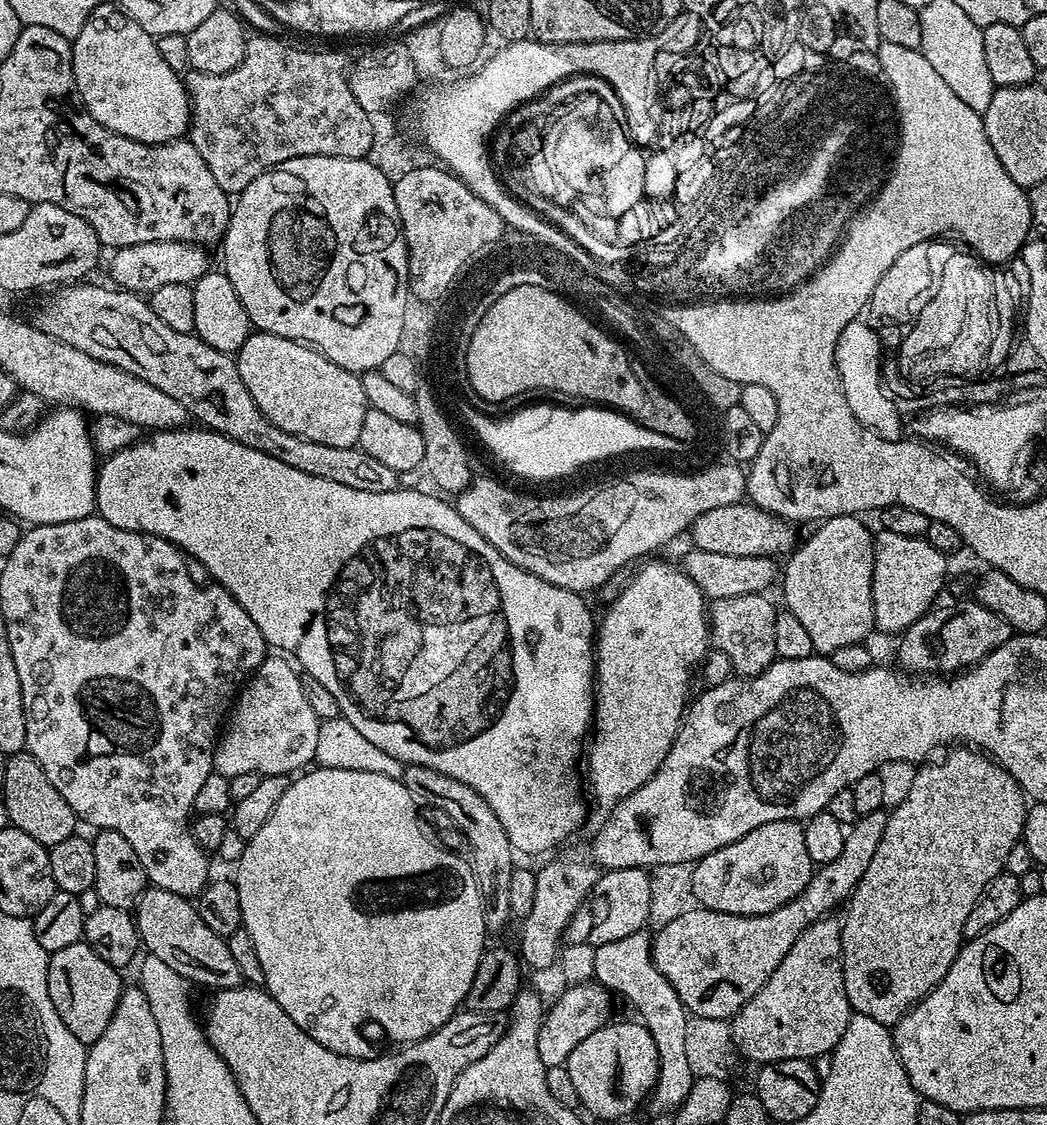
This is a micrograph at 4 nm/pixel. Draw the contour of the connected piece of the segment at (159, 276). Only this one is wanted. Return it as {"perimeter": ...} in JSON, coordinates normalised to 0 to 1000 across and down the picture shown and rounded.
{"perimeter":[[[148,213],[147,215],[136,215],[132,219],[112,220],[106,225],[106,252],[120,260],[129,260],[131,261],[144,261],[147,258],[151,258],[151,254],[163,254],[166,251],[184,253],[189,247],[193,247],[201,241],[199,228],[195,224],[198,223],[194,220],[185,217],[175,217],[169,213]]]}

